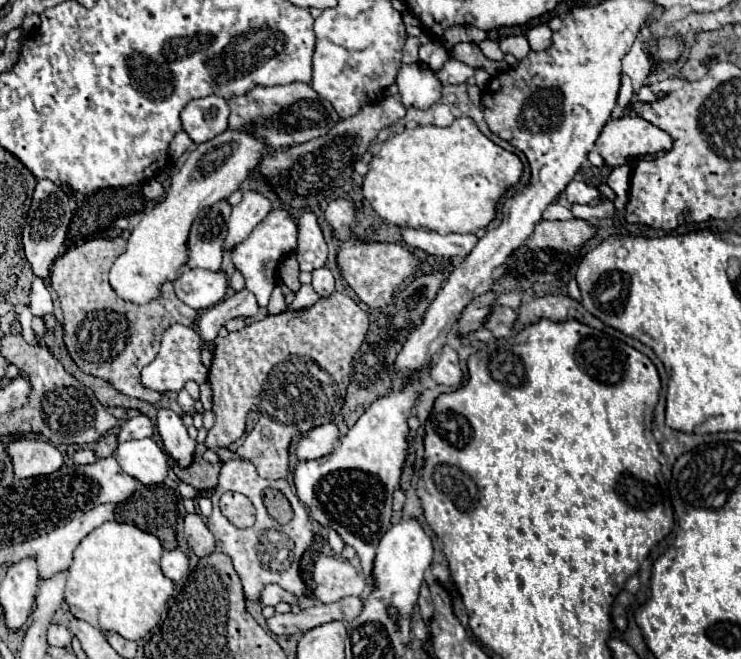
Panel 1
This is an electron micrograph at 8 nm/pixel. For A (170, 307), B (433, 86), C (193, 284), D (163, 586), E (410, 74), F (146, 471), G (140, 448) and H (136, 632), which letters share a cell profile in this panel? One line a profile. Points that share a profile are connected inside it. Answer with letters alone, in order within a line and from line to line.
A
B E
C
D H
F G

